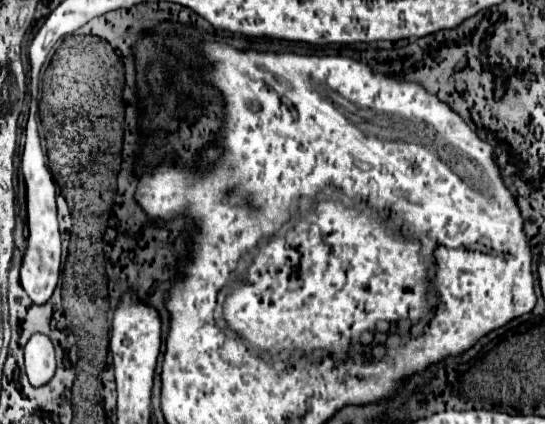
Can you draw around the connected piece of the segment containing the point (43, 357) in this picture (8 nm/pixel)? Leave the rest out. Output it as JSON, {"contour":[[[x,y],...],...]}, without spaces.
{"contour":[[[33,334],[25,346],[25,372],[31,386],[45,386],[55,374],[55,350],[45,334]]]}

